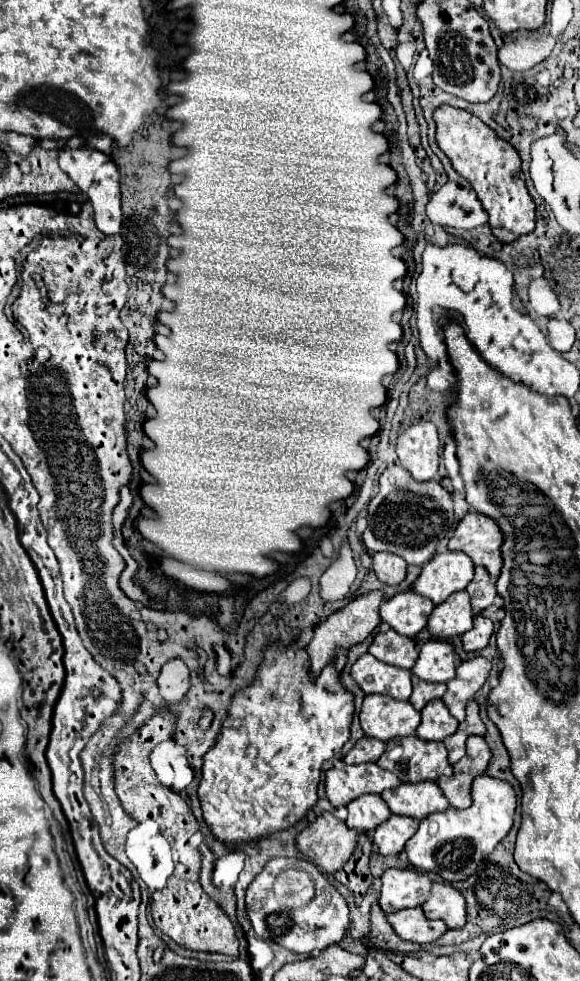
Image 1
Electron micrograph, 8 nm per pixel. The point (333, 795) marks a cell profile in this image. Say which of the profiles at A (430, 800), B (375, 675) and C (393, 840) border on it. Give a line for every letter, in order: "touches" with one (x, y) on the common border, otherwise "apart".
A: touches (390, 788)
B: apart
C: apart

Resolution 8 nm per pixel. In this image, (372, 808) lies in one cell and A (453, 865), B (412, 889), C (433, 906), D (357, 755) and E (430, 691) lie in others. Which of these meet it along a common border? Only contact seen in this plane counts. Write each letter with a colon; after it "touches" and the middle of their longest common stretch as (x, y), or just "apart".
A: apart
B: apart
C: apart
D: apart
E: apart

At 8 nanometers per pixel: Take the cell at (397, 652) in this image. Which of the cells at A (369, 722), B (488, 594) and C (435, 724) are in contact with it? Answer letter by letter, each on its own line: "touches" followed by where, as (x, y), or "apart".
A: apart
B: apart
C: apart

